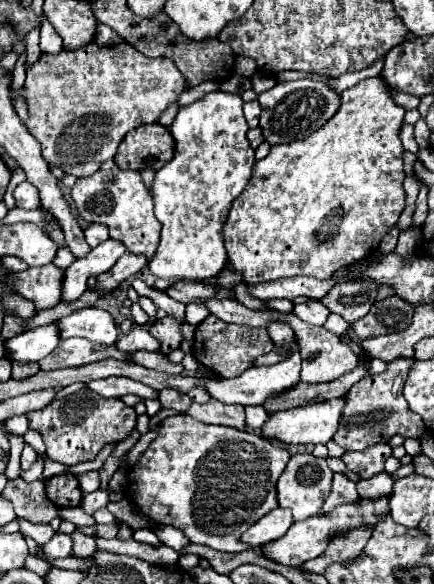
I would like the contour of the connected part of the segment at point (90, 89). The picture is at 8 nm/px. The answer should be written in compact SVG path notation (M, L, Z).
M95 42L79 50L63 50L61 54L43 54L33 66L27 68L25 96L29 104L27 130L39 140L43 148L43 158L73 174L85 178L95 174L103 162L111 160L117 154L119 144L125 134L141 124L151 124L161 118L169 104L175 104L181 92L187 90L185 76L177 72L177 66L169 58L149 58L137 52L131 44L123 42L113 48L99 46Z

